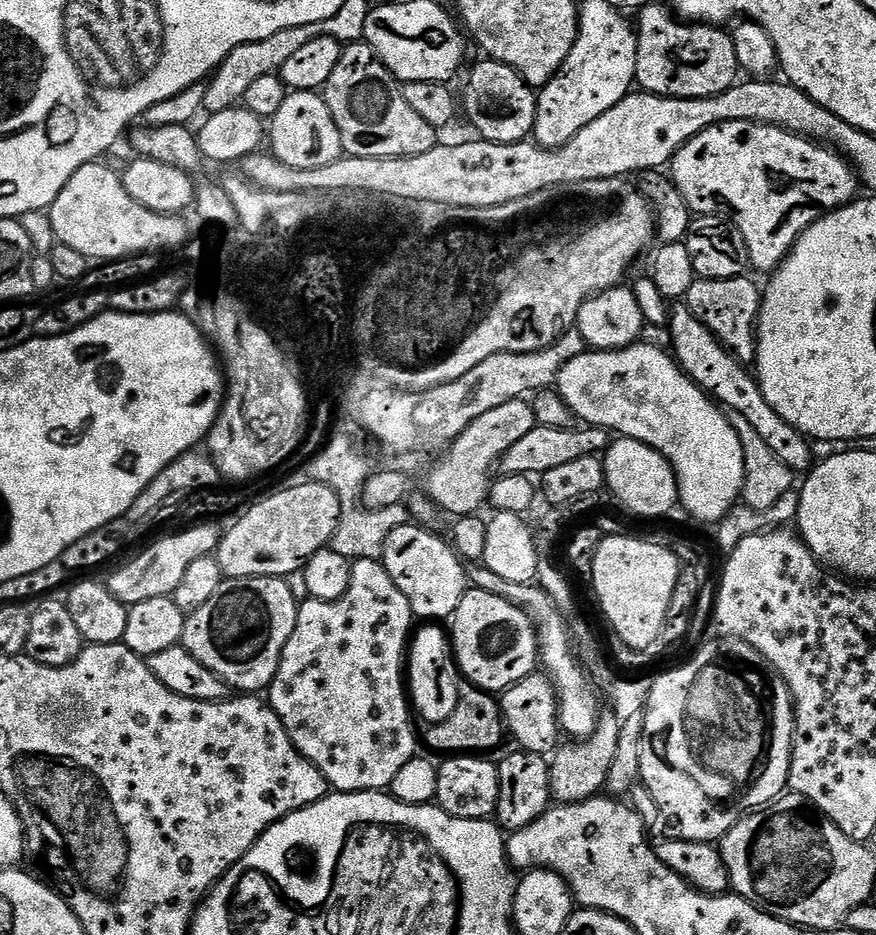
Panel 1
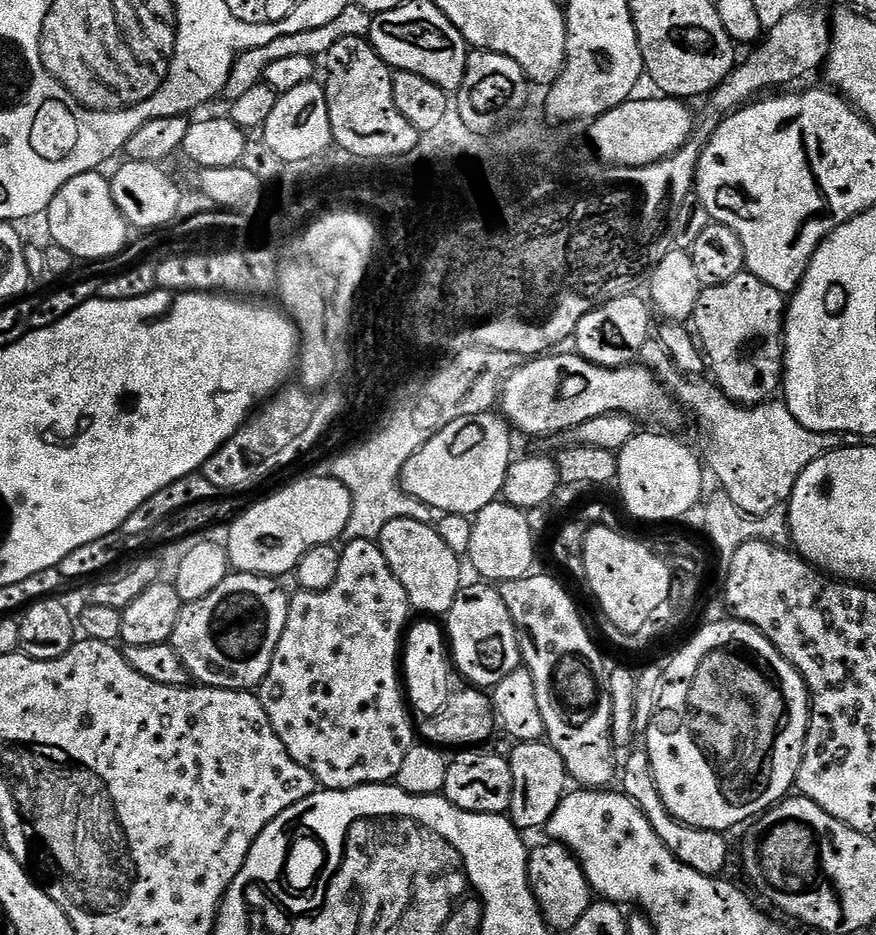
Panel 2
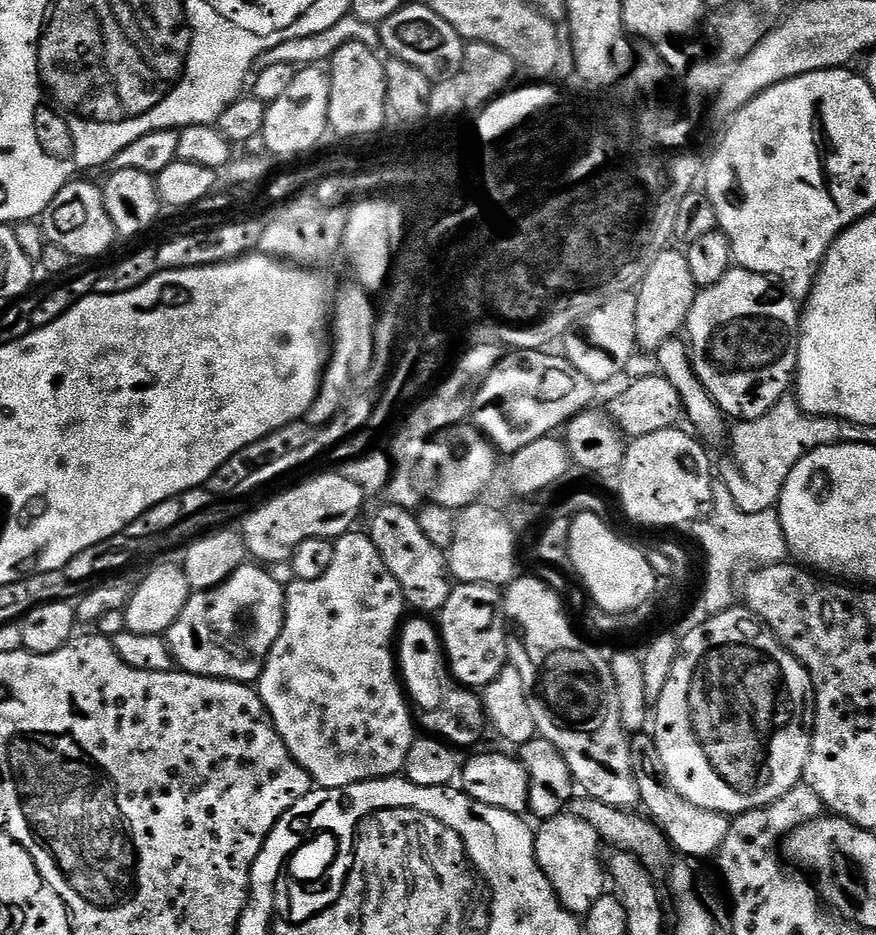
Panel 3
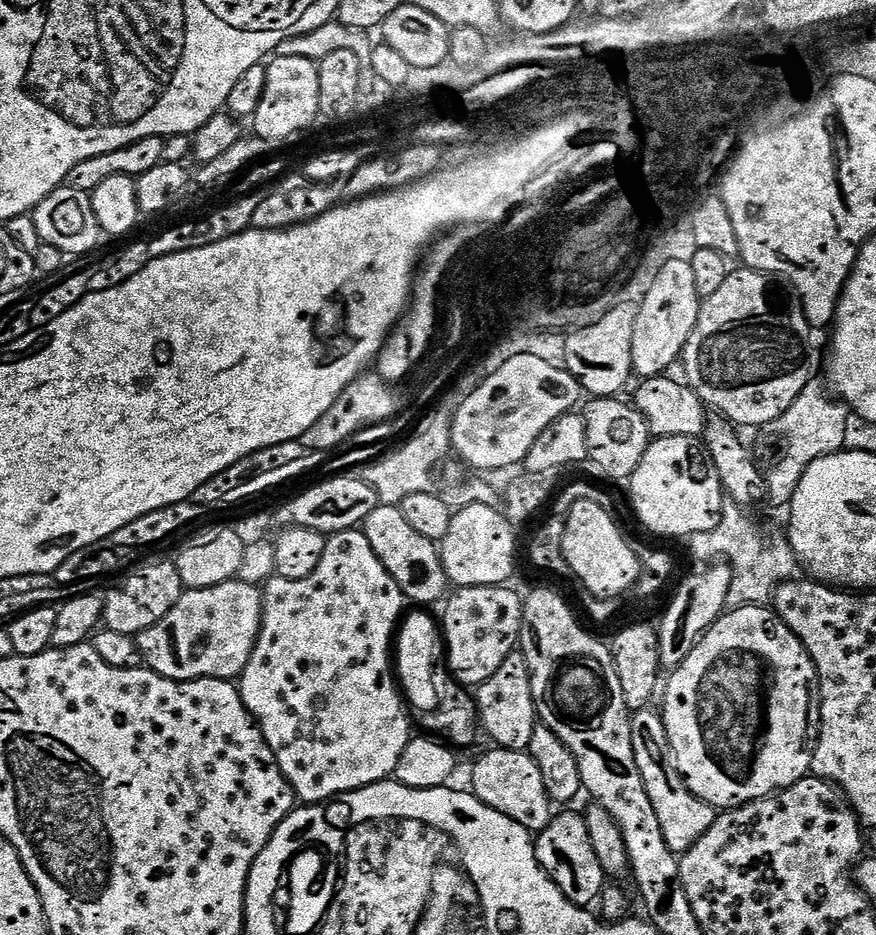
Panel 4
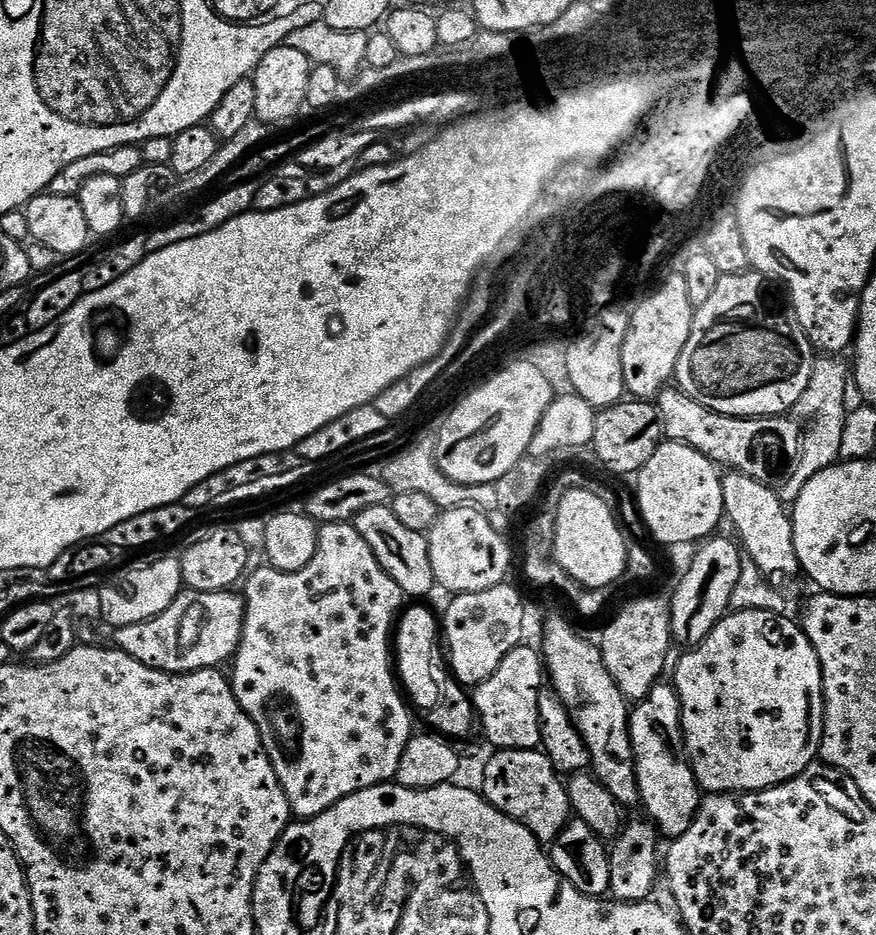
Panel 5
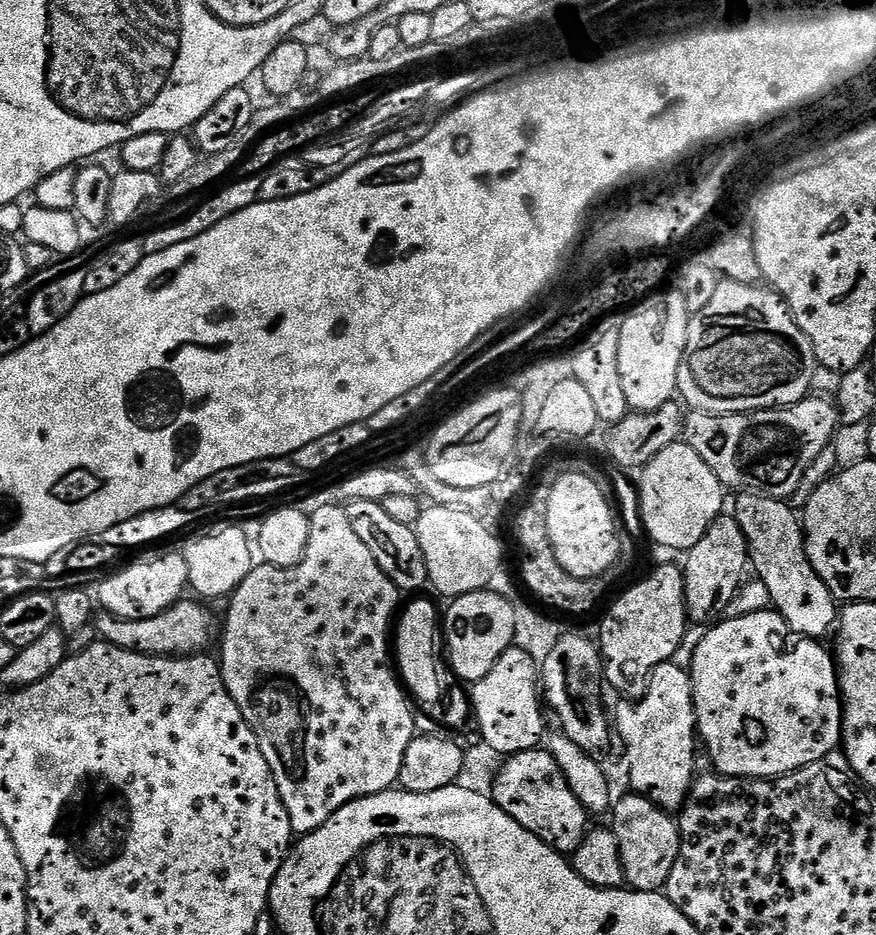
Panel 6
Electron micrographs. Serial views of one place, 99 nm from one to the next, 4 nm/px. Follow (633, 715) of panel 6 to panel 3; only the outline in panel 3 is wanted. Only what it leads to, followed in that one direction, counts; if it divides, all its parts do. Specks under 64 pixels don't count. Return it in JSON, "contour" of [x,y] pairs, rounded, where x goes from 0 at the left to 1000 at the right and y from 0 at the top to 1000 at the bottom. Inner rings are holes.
{"contour":[[[727,785],[720,788],[721,822],[728,836],[728,849],[734,867],[758,892],[758,897],[777,917],[791,921],[816,917],[817,910],[829,901],[836,877],[823,868],[807,868],[783,858],[766,841],[756,819],[756,806],[751,806],[748,786]],[[776,910],[776,911],[775,911]],[[791,916],[791,917],[790,917]],[[795,919],[795,920],[793,920]]]}

